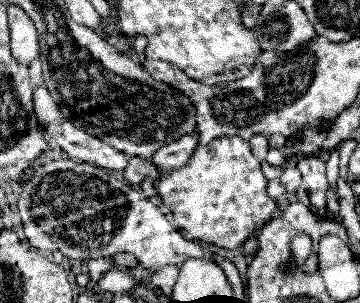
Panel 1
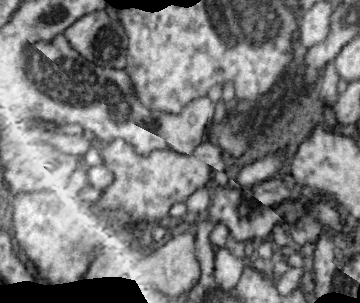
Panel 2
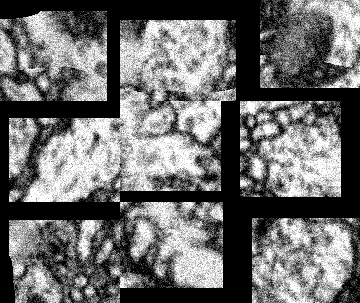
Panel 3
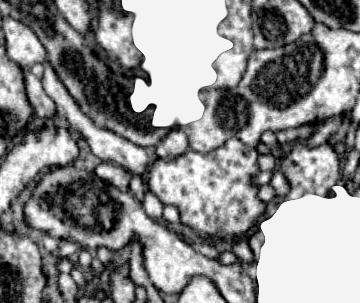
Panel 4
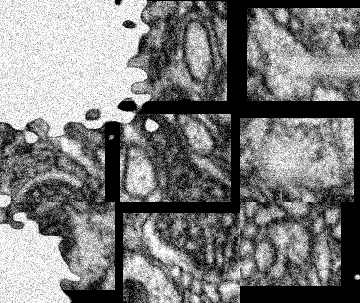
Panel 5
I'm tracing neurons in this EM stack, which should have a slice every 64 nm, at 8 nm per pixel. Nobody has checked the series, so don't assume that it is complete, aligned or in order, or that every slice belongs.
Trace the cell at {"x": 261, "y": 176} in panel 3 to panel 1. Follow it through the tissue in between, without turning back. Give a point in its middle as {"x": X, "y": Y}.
{"x": 292, "y": 179}

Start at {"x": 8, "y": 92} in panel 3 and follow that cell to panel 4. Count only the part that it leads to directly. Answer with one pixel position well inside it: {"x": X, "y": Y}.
{"x": 45, "y": 107}

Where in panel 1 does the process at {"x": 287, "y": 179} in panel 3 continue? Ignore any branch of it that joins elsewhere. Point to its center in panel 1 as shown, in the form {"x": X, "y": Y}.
{"x": 314, "y": 181}

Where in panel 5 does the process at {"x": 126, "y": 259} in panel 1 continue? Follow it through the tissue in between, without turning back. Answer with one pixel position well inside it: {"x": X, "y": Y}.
{"x": 229, "y": 291}

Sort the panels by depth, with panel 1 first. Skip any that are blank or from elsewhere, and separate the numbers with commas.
1, 5, 4, 2, 3

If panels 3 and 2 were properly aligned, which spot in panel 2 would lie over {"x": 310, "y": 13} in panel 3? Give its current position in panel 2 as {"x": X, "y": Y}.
{"x": 68, "y": 55}

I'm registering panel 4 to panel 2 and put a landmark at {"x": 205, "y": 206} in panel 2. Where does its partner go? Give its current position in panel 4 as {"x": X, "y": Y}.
{"x": 146, "y": 208}

